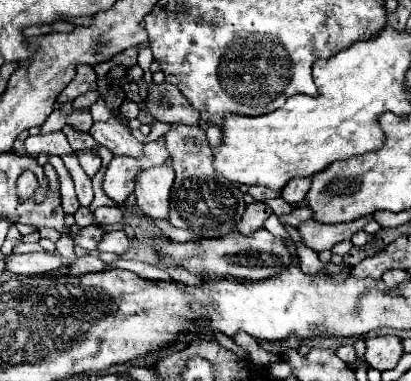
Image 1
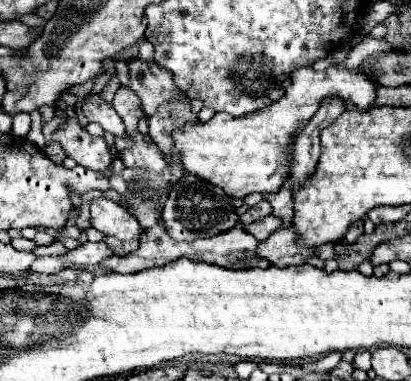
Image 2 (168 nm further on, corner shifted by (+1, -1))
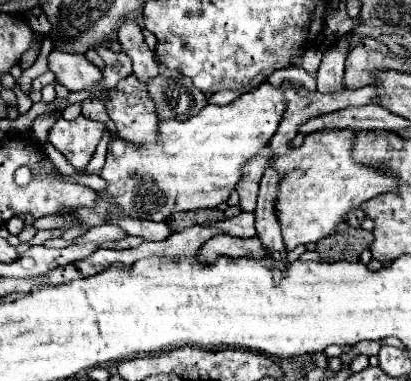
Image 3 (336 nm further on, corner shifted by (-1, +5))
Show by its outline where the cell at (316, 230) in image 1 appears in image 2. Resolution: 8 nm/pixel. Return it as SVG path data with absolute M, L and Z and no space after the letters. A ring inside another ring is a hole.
M285 228L285 230L275 230L265 242L257 246L257 256L265 258L273 266L295 266L303 264L309 256L313 256L311 248L297 246L295 242L295 230Z

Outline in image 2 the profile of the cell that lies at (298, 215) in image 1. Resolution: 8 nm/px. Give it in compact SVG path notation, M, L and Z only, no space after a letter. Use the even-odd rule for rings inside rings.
M265 216L265 218L261 218L261 220L257 220L257 222L249 224L249 226L245 226L245 230L247 230L249 234L253 234L255 238L259 238L261 242L263 242L269 234L273 234L273 230L277 230L277 228L281 228L281 224L279 224L273 216Z

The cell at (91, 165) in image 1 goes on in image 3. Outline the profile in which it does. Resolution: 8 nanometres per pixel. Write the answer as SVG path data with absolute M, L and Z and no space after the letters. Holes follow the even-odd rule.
M77 116L71 122L59 118L49 130L49 142L59 152L65 154L69 164L81 170L89 164L103 132L105 132L103 122L95 122L85 116Z

